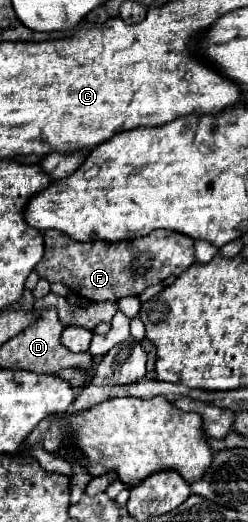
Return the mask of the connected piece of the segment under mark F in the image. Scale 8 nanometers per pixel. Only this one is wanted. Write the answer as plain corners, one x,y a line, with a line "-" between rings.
45,230
45,256
35,272
49,280
61,282
79,298
91,302
117,302
125,296
139,296
147,286
159,284
169,276
181,276
195,262
195,240
169,230
155,230
147,236
107,242
91,238
77,242
61,230

